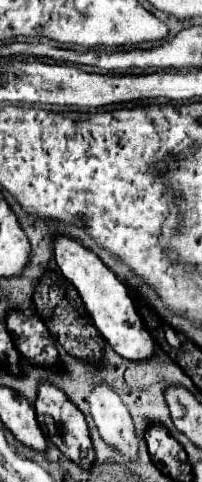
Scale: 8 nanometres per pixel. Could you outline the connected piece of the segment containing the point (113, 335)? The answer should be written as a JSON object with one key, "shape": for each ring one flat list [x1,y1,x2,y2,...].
{"shape":[[58,235,54,239,54,255,56,255,56,263,62,271,62,275,78,289,90,317,94,319,94,325,98,327,102,337,108,341,108,345,118,355,122,355,124,359,130,359,130,361,152,359,156,355,156,343,154,343,152,335,148,333,148,329,144,327,144,323,134,307,134,301,130,299,128,289,116,279,116,275,90,249,84,249,78,241,74,241,70,237]]}

